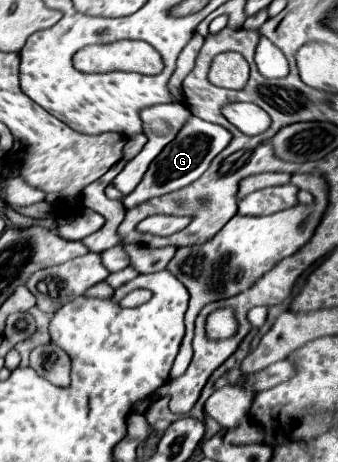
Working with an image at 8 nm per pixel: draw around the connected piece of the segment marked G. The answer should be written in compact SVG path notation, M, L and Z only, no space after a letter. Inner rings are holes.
M192 116L182 126L182 130L176 134L176 138L170 144L166 144L164 150L150 162L142 182L134 188L132 194L128 194L124 198L124 206L134 208L150 198L156 198L156 196L162 196L162 194L168 194L168 192L174 192L174 190L180 190L180 188L192 184L206 170L206 166L210 166L212 158L228 146L230 140L232 140L232 134L226 128ZM204 160L206 160L206 166L204 166Z

